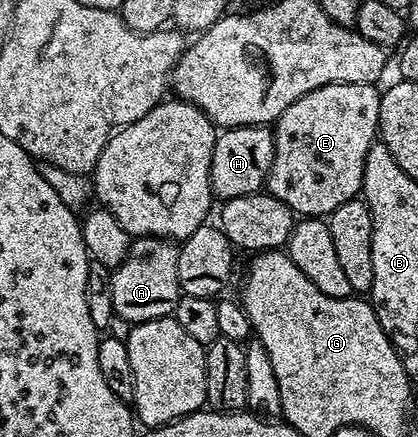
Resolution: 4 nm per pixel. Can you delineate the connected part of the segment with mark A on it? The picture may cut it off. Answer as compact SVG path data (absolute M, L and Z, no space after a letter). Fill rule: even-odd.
M137 237L130 242L125 260L111 271L113 314L125 318L131 324L168 319L172 316L182 296L177 248L178 244L168 239Z

